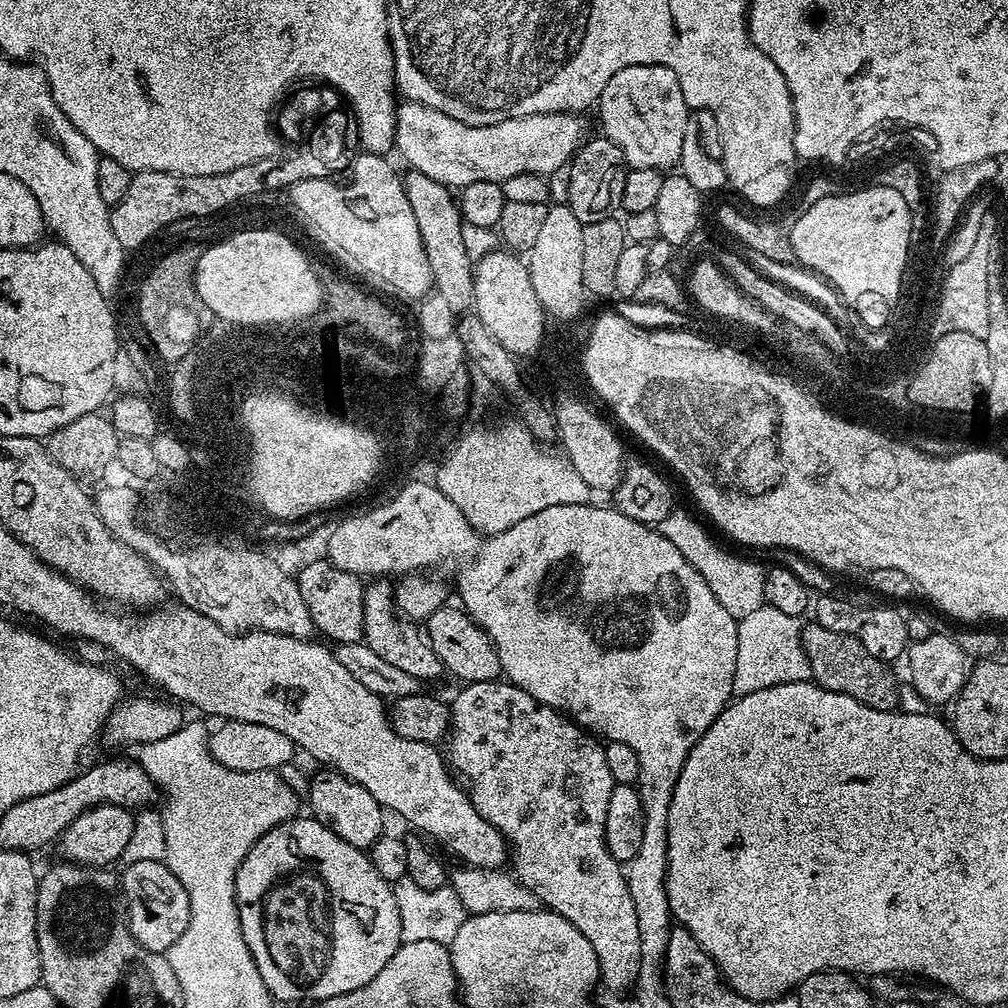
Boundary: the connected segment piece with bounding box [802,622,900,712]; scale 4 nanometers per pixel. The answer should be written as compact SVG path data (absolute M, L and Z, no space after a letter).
M809 622L802 628L802 646L810 662L812 680L819 688L846 694L874 710L897 711L900 692L896 689L895 674L888 669L891 667L885 661L874 658L874 654L870 654L858 638L850 638L850 634L837 634L834 630L826 630L826 626Z

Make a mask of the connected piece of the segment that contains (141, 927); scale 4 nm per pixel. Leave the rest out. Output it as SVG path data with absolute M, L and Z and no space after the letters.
M163 860L125 863L122 869L124 873L122 871L119 873L118 883L123 903L126 905L129 930L146 950L161 954L167 953L168 948L174 946L174 942L178 942L178 938L184 933L190 920L190 900L186 894L186 888L178 882L178 878L174 878L174 874Z

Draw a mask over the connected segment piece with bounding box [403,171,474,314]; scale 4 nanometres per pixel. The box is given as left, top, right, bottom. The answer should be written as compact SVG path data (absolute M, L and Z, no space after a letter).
M409 171L407 175L403 177L406 198L410 198L410 208L414 210L414 218L418 218L418 230L426 246L426 256L430 258L434 292L445 297L456 314L467 313L473 307L474 261L466 252L462 240L465 222L457 197L445 184L434 182L434 178L426 178L426 174Z

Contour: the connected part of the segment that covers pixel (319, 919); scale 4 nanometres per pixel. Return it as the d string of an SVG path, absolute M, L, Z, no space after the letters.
M293 818L274 826L257 844L246 854L242 866L236 875L236 905L240 915L240 925L242 926L242 938L246 938L246 946L258 966L258 974L262 982L268 987L268 993L277 1001L280 1000L313 1000L319 1002L326 998L334 998L338 994L350 994L350 990L358 990L390 962L390 958L402 943L400 939L400 919L398 918L398 902L392 893L393 885L372 864L372 857L367 851L350 846L338 834L321 824L315 818L300 820Z

